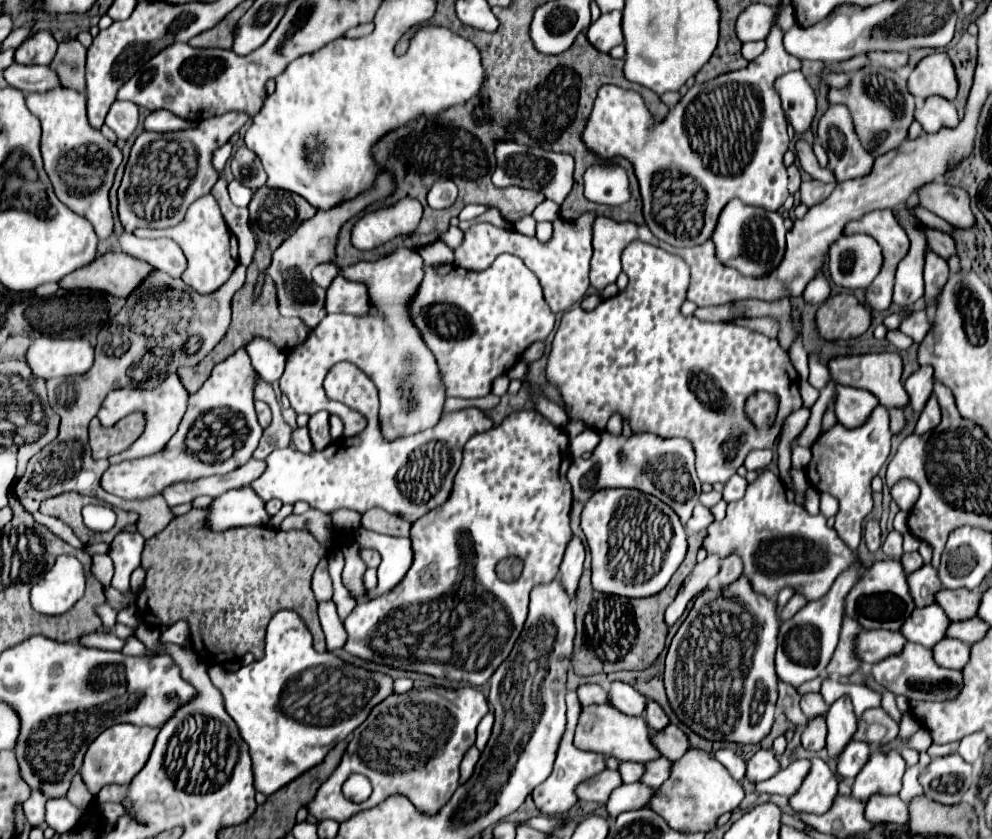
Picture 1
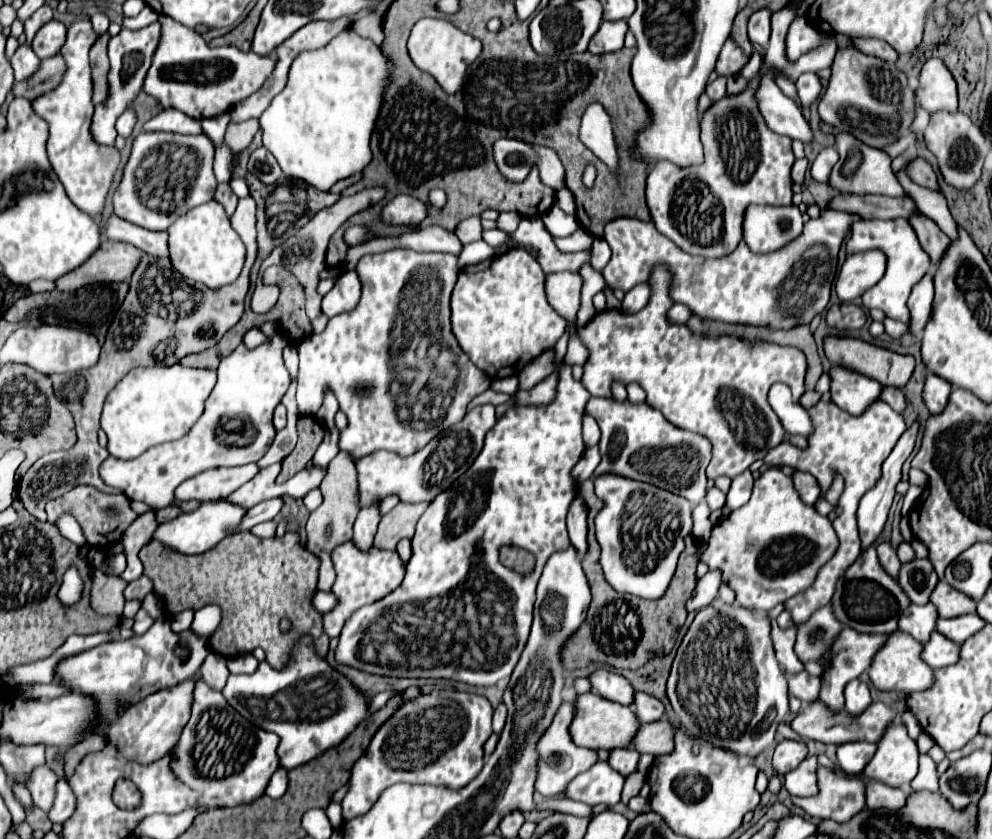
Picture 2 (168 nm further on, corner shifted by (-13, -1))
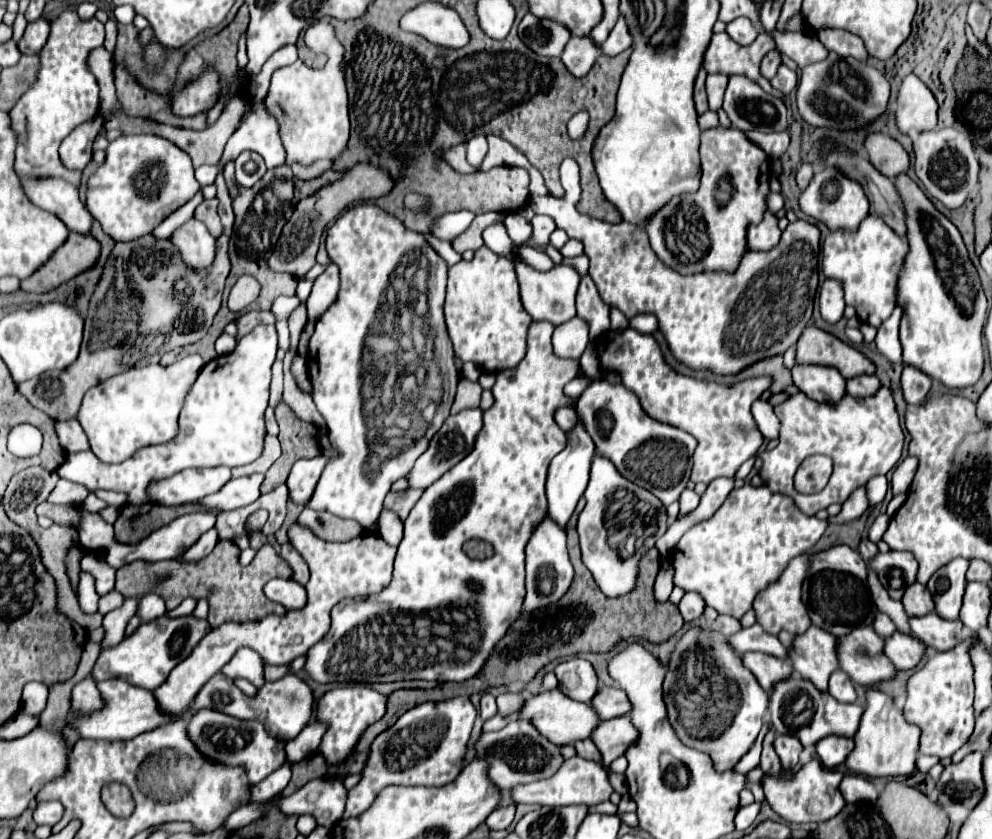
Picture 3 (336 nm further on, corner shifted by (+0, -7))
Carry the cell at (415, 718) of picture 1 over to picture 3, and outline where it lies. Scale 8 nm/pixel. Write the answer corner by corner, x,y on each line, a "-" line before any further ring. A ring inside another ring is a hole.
454,697
438,703
422,703
406,711
388,731
380,733
370,749
368,763
362,771
362,781
348,791
344,819
358,817
374,803
380,791
388,785
400,787
442,787
452,783
462,769
462,759
468,749
470,731
476,719
476,709
470,697

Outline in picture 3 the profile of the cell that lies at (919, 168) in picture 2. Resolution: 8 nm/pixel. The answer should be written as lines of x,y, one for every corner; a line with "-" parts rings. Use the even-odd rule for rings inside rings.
868,133
864,139
864,147
868,151
870,163
886,177
894,179
898,173
908,171
910,159
906,149
888,133

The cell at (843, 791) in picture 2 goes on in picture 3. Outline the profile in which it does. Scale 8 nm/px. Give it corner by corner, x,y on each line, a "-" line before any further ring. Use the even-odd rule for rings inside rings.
810,759
788,779
764,775
762,789
764,789
766,801
770,803
770,807
788,823
810,823
810,821
822,823
826,819
832,819
834,815
838,815
838,811
842,811
842,807
846,805
844,797
840,795
840,789
838,789
842,775
844,773
840,769
822,767
822,763
818,759

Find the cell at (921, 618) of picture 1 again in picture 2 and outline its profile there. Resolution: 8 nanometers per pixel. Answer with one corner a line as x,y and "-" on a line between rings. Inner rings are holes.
911,605
911,609
899,617
899,629
925,645
927,637
935,631
937,619
939,615
935,613
935,605

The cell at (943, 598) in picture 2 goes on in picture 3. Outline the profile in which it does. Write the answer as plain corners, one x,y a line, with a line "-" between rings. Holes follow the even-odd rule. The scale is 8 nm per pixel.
912,583
906,589
906,595
902,597
902,605
904,605
904,611
906,611
908,617
912,617
912,615
920,617
920,615
926,615
926,613
934,611
932,595
922,583

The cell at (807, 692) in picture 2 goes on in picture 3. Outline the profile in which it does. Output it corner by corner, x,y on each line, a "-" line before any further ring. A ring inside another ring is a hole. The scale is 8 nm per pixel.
742,653
742,663
746,669
752,671
752,675
756,677
756,681
760,683
760,687
770,693
772,685
780,679
786,679
792,675
792,665
786,659
778,659
774,655
766,655
766,653

